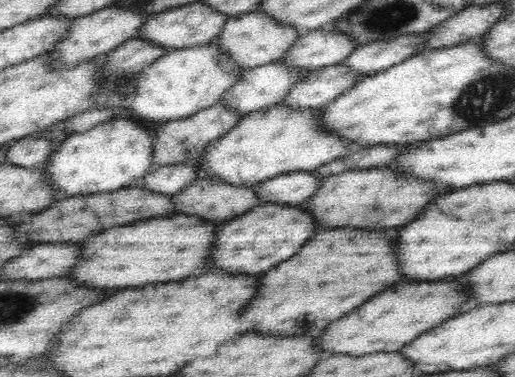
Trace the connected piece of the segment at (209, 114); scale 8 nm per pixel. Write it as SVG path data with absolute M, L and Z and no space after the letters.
M218 104L202 110L189 118L178 121L168 121L157 126L156 130L152 131L152 133L154 133L153 160L155 166L192 164L200 161L205 154L204 148L206 148L212 140L218 140L220 136L228 134L234 126L240 123L243 117L243 114L235 112L232 108Z

